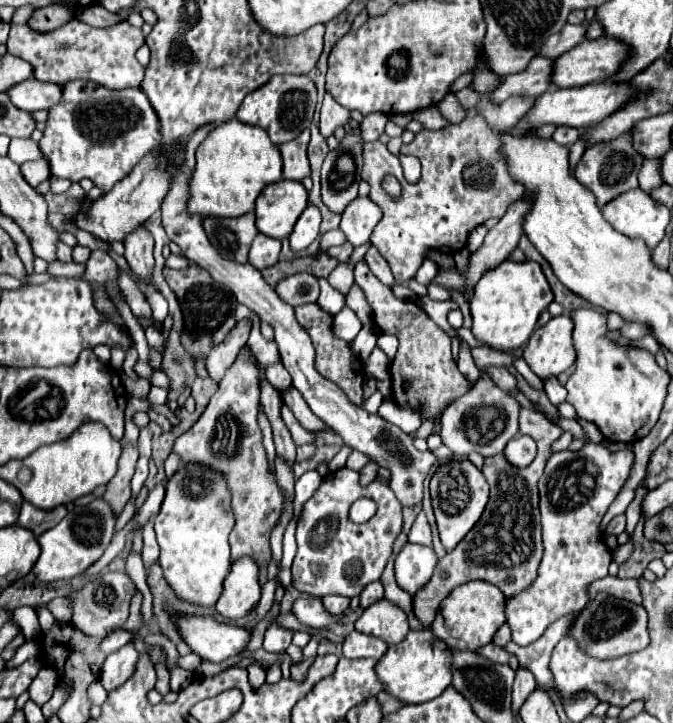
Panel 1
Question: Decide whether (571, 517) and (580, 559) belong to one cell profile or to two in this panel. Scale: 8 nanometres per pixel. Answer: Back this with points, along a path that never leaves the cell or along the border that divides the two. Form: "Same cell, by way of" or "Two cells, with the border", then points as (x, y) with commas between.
Same cell, by way of (574, 528), (582, 551)

